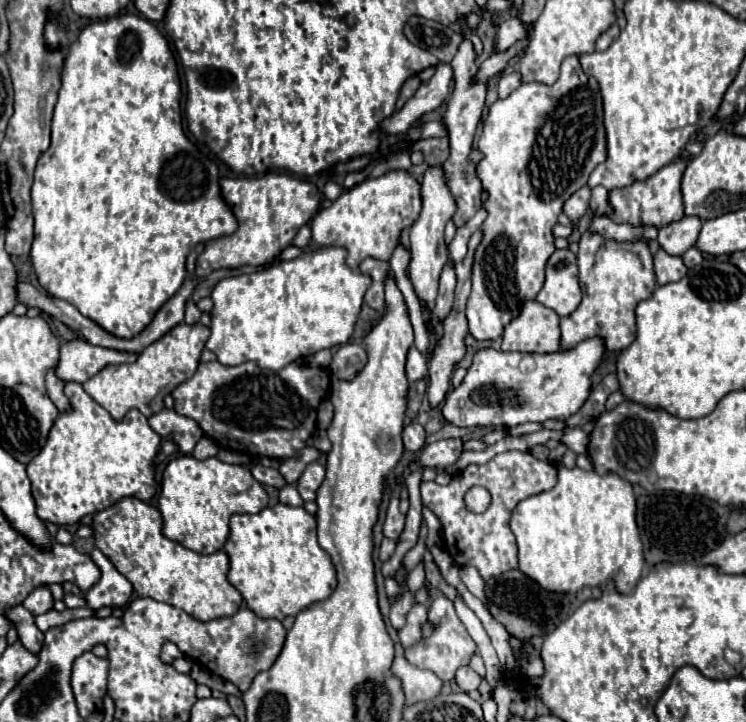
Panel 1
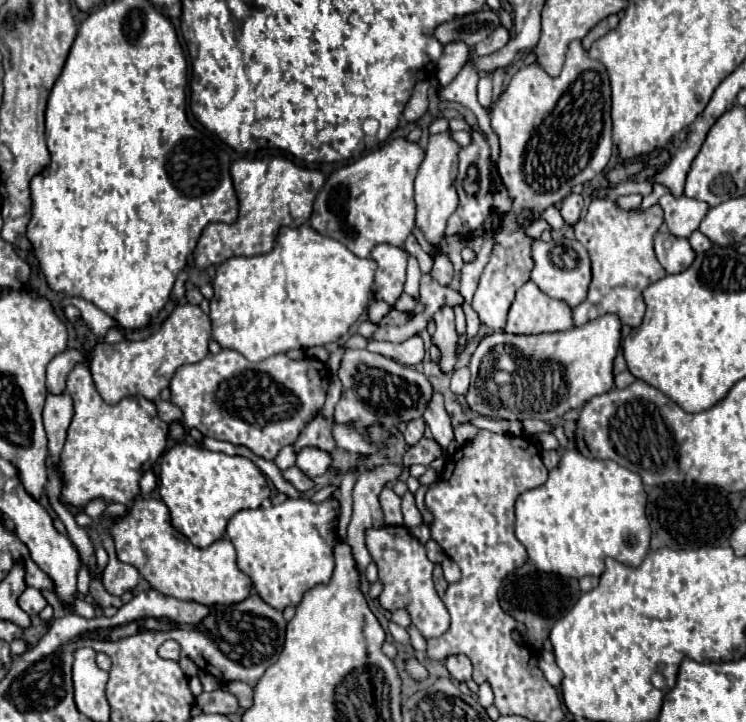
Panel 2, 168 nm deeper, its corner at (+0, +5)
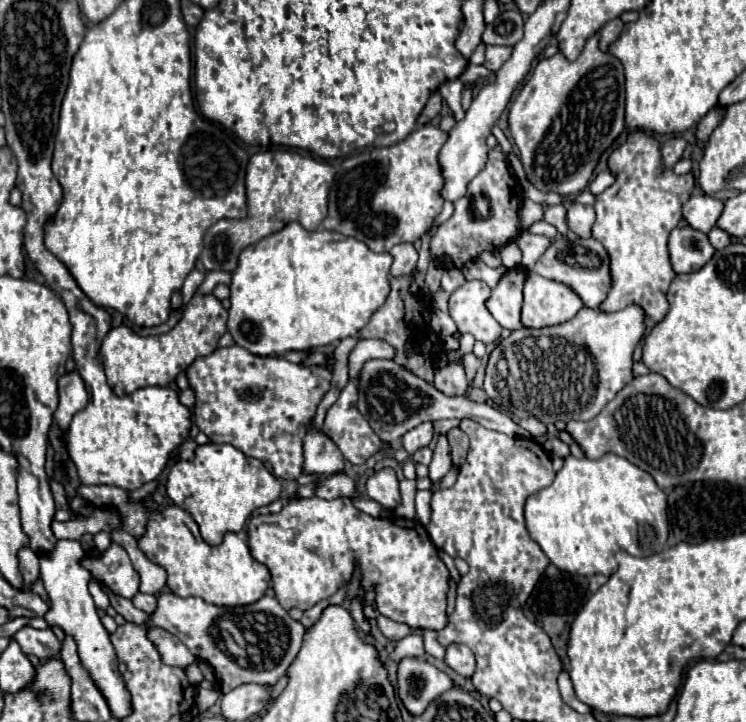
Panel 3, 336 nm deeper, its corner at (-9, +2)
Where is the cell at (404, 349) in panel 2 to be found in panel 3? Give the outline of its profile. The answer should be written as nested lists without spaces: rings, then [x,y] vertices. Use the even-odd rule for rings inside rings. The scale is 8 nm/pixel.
[[[360,338],[350,352],[350,378],[356,378],[364,362],[374,358],[394,358],[394,350],[384,340],[364,340]]]

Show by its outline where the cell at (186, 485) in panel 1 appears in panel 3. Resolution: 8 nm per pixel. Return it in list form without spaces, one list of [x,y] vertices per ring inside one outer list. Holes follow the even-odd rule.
[[[232,444],[198,446],[194,460],[176,460],[166,480],[168,496],[176,506],[192,514],[210,546],[220,544],[226,532],[242,532],[250,512],[278,500],[280,490],[280,482],[260,460],[240,454]]]

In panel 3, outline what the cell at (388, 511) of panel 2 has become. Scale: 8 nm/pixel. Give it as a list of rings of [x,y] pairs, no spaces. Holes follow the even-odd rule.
[[[382,468],[368,476],[366,480],[366,494],[380,502],[382,506],[394,510],[400,504],[400,490],[398,490],[398,478],[392,468]]]

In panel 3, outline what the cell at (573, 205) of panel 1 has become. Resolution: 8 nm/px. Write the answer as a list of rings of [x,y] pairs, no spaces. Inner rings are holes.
[[[572,204],[566,212],[566,224],[576,236],[590,238],[592,236],[590,230],[594,224],[594,208],[582,206],[582,204]]]

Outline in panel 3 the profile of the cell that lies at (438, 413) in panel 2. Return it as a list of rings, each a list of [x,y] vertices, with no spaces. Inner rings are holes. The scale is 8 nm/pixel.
[[[444,436],[438,438],[438,444],[434,448],[434,458],[430,462],[430,480],[440,482],[452,468],[452,458],[450,458],[450,450],[448,450],[448,440]]]

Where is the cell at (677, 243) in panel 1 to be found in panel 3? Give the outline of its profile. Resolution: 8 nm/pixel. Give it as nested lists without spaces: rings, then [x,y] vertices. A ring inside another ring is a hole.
[[[694,194],[686,204],[684,204],[684,218],[688,224],[696,230],[712,230],[722,214],[724,202],[716,200],[706,194]]]

